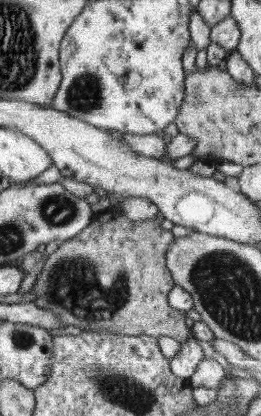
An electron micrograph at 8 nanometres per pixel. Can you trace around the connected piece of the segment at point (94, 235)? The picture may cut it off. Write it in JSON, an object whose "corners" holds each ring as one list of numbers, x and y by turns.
{"corners":[[105,207,83,232,63,242,45,259,34,284,34,303,53,311,63,325,79,327,81,332,107,330,124,335,167,336,181,343,187,342,194,337,189,314,172,308,168,302,168,295,176,284,165,264,165,257,175,240,171,231,163,229,159,218,149,222,132,221,125,213]]}

